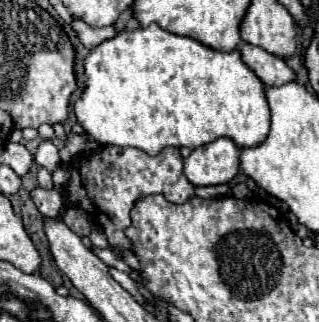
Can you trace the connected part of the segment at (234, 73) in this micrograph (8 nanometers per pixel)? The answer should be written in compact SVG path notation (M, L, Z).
M157 24L123 30L115 38L93 48L85 62L85 90L75 100L73 112L83 130L102 146L133 146L157 156L167 146L199 148L219 136L231 138L239 148L261 144L269 132L269 108L263 82L243 64L239 50L219 52L201 42L171 34Z

